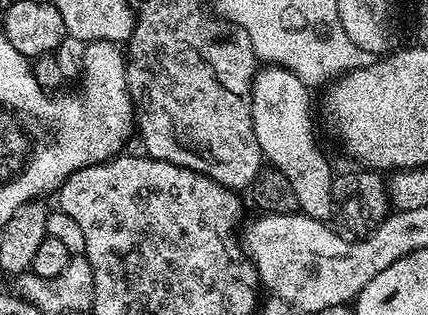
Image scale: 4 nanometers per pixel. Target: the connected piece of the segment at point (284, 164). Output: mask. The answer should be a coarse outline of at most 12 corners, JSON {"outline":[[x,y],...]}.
{"outline":[[292,70],[252,82],[253,130],[299,210],[327,222],[335,174]]}

